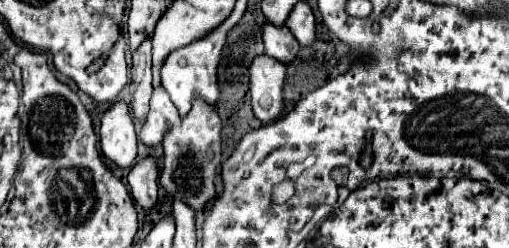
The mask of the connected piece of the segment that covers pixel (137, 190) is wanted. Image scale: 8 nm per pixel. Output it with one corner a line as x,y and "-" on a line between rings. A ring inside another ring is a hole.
147,158
137,162
131,170
129,170
129,186
131,186
131,194
135,198
135,202
143,208
143,210
153,210
157,204
157,164
155,158

